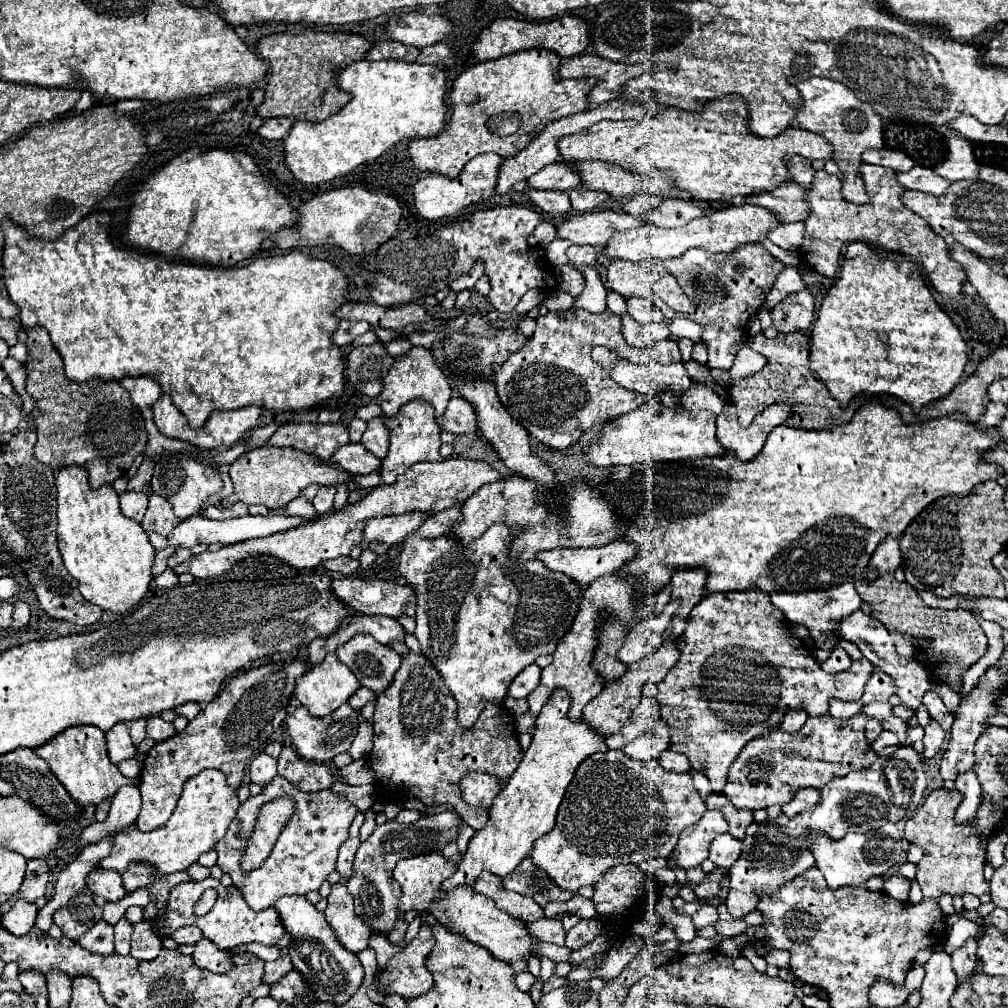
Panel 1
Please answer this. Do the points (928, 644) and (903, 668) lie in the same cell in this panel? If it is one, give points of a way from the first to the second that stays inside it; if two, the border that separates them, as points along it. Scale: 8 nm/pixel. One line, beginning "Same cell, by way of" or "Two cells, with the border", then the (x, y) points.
Two cells, with the border (916, 660), (929, 672), (930, 680), (932, 681)

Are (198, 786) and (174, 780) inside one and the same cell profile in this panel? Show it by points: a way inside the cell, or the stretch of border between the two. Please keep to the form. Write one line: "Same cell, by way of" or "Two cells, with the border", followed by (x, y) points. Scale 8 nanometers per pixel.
Two cells, with the border (175, 809), (185, 783), (190, 778), (197, 776), (198, 772), (203, 772), (205, 769), (215, 768), (221, 771)

